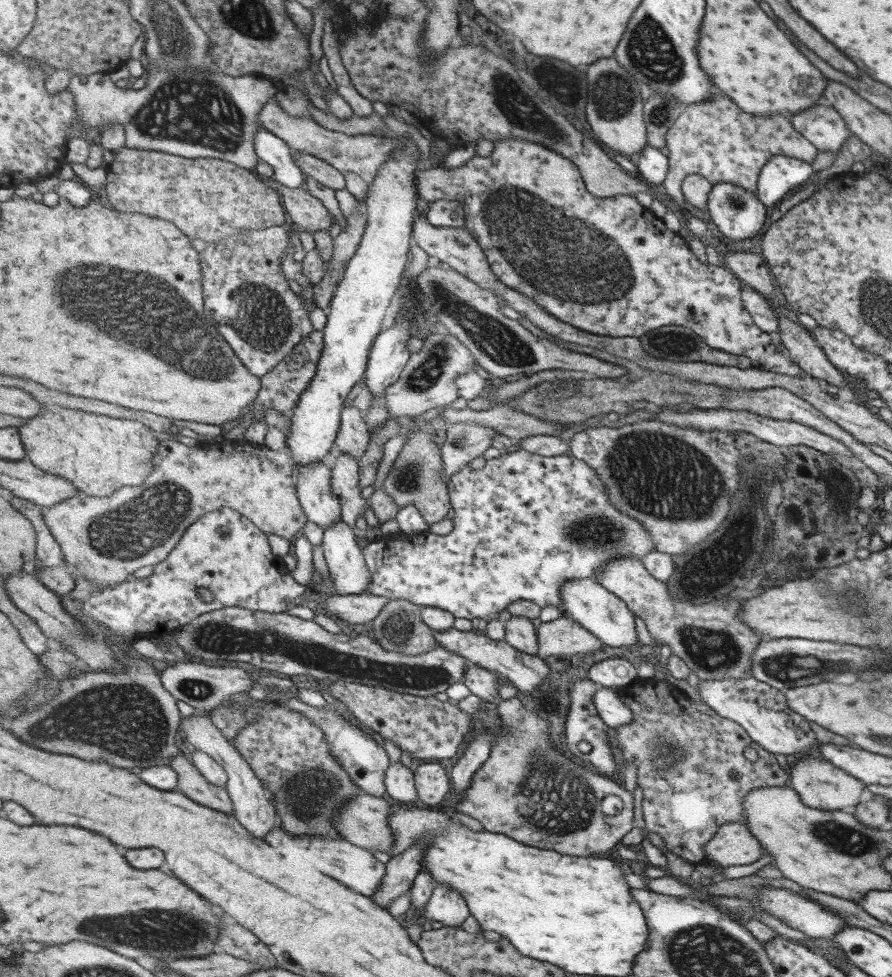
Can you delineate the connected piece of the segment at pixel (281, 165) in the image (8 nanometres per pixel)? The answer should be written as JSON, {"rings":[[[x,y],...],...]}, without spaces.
{"rings":[[[259,122],[255,143],[256,153],[260,155],[261,160],[273,168],[275,180],[292,189],[304,186],[307,177],[295,163],[293,150],[288,142]]]}

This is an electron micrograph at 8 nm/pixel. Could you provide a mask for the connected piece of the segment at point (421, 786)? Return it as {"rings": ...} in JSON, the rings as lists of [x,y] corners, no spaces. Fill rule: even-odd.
{"rings":[[[441,764],[419,765],[416,774],[418,797],[425,804],[441,804],[451,792],[451,780],[447,770]]]}

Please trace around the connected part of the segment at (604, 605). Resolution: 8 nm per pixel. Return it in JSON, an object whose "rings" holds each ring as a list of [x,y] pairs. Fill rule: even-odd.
{"rings":[[[595,578],[568,582],[563,591],[563,599],[565,615],[575,618],[587,630],[596,634],[602,642],[609,644],[609,646],[615,646],[615,648],[638,647],[642,649],[637,637],[637,628],[635,628],[634,612],[624,600],[613,594],[613,591],[607,590]]]}

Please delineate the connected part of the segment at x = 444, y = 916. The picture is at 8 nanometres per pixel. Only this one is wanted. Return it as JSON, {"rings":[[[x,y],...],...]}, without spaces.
{"rings":[[[446,884],[436,885],[433,896],[426,906],[425,921],[442,922],[445,926],[461,926],[471,911],[463,896]]]}

